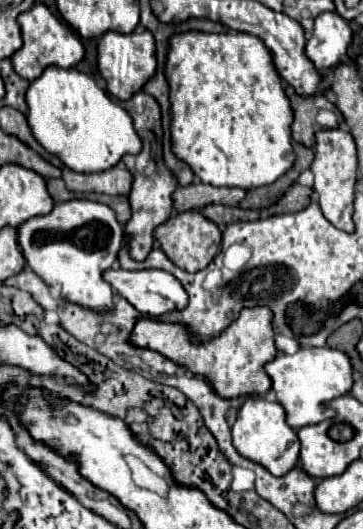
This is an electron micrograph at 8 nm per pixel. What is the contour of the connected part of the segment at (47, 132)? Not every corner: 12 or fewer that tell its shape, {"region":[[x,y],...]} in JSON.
{"region":[[47,67],[27,87],[33,137],[77,173],[141,151],[95,79]]}

